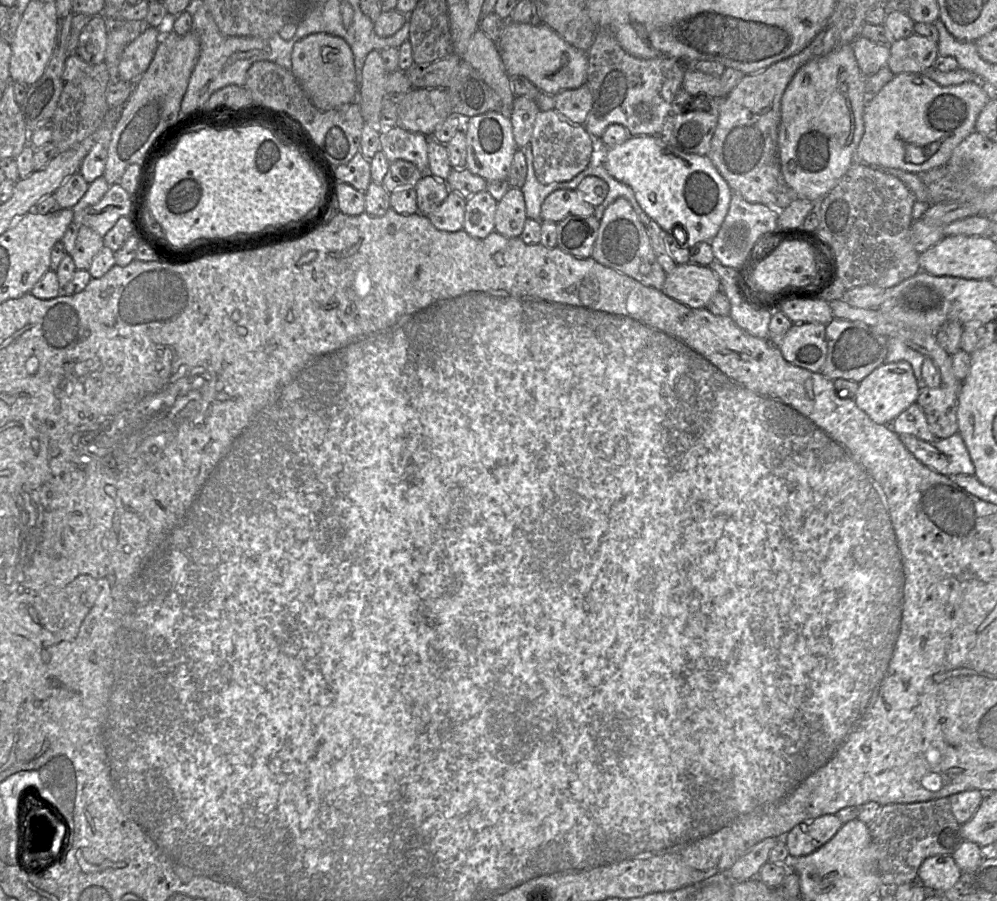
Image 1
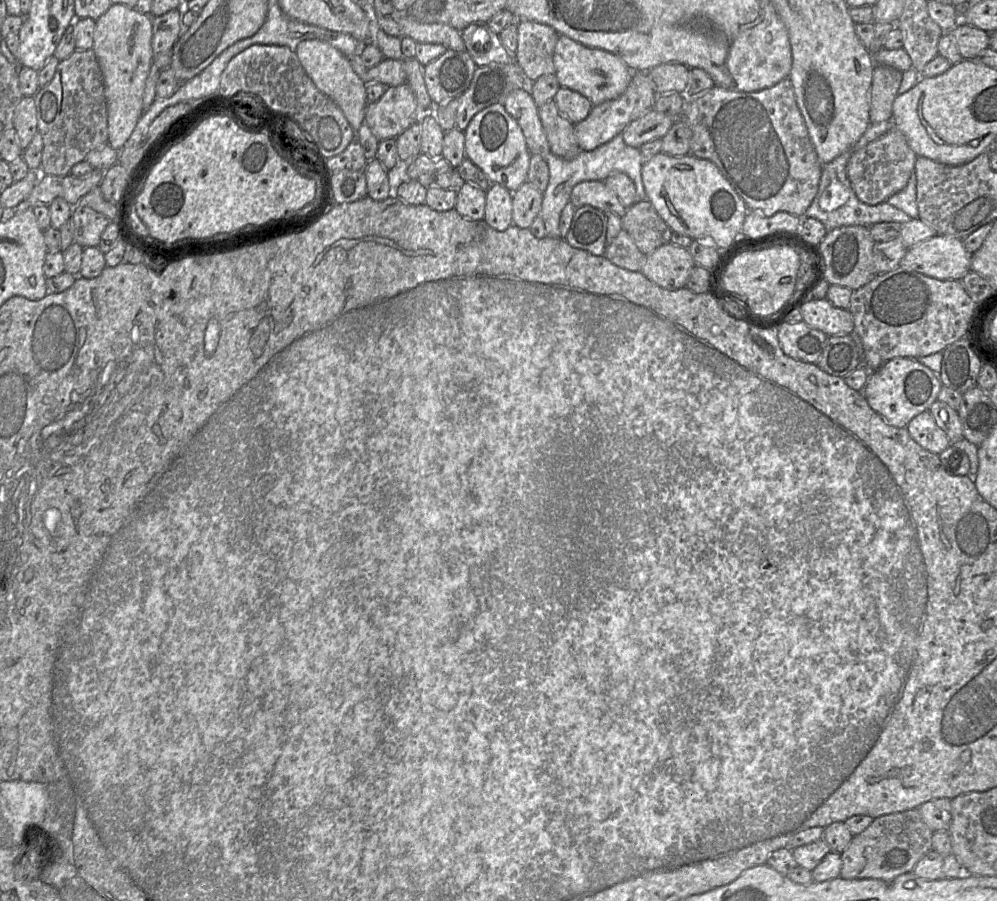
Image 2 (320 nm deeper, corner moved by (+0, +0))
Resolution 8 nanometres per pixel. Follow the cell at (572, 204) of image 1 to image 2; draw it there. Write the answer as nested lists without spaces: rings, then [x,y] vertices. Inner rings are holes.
[[[583,181],[576,184],[571,192],[570,202],[576,208],[590,205],[602,211],[613,212],[621,218],[627,210],[604,181]]]

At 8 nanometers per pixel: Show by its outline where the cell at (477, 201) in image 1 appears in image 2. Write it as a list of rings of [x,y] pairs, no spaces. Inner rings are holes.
[[[499,184],[486,191],[484,220],[492,228],[505,231],[513,224],[513,193]]]

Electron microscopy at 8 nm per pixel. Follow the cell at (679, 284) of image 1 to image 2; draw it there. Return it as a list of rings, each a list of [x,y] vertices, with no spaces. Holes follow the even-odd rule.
[[[671,242],[645,256],[640,272],[650,281],[667,290],[686,287],[695,262],[688,250]]]

